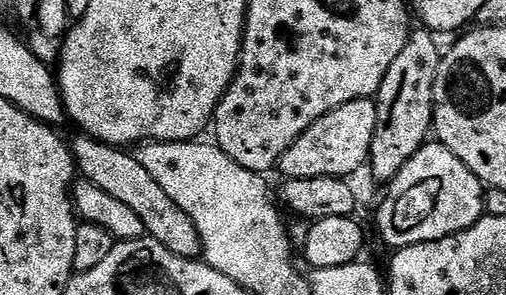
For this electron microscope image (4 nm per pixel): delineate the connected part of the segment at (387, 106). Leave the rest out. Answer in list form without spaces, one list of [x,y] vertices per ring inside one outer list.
[[[415,28],[408,43],[385,73],[374,96],[377,121],[372,135],[372,147],[369,149],[368,170],[380,185],[389,184],[407,159],[422,148],[433,128],[434,85],[442,54],[435,41],[435,36],[428,29]]]

